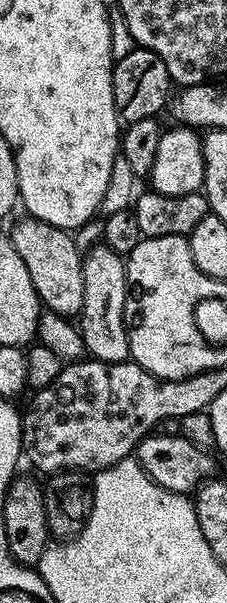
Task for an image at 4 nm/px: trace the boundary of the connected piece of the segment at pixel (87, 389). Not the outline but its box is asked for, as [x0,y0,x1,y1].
[22,360,191,474]

